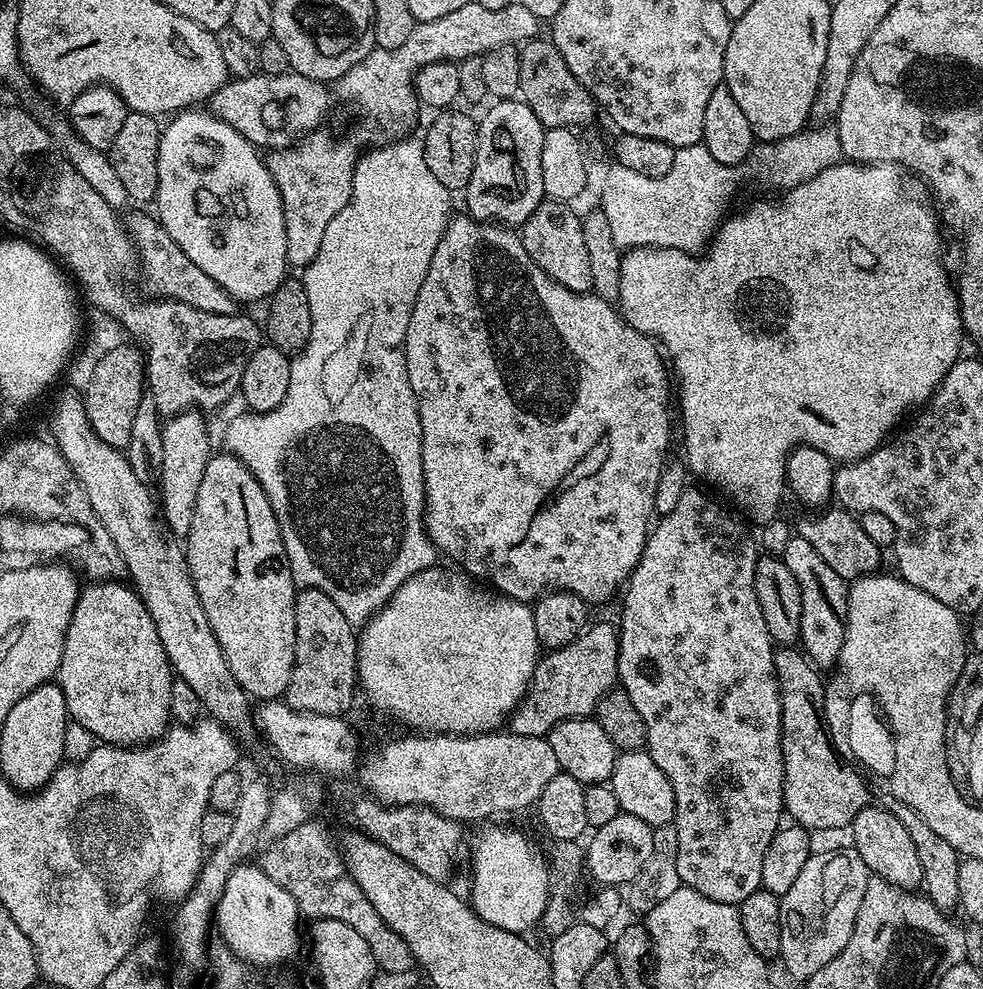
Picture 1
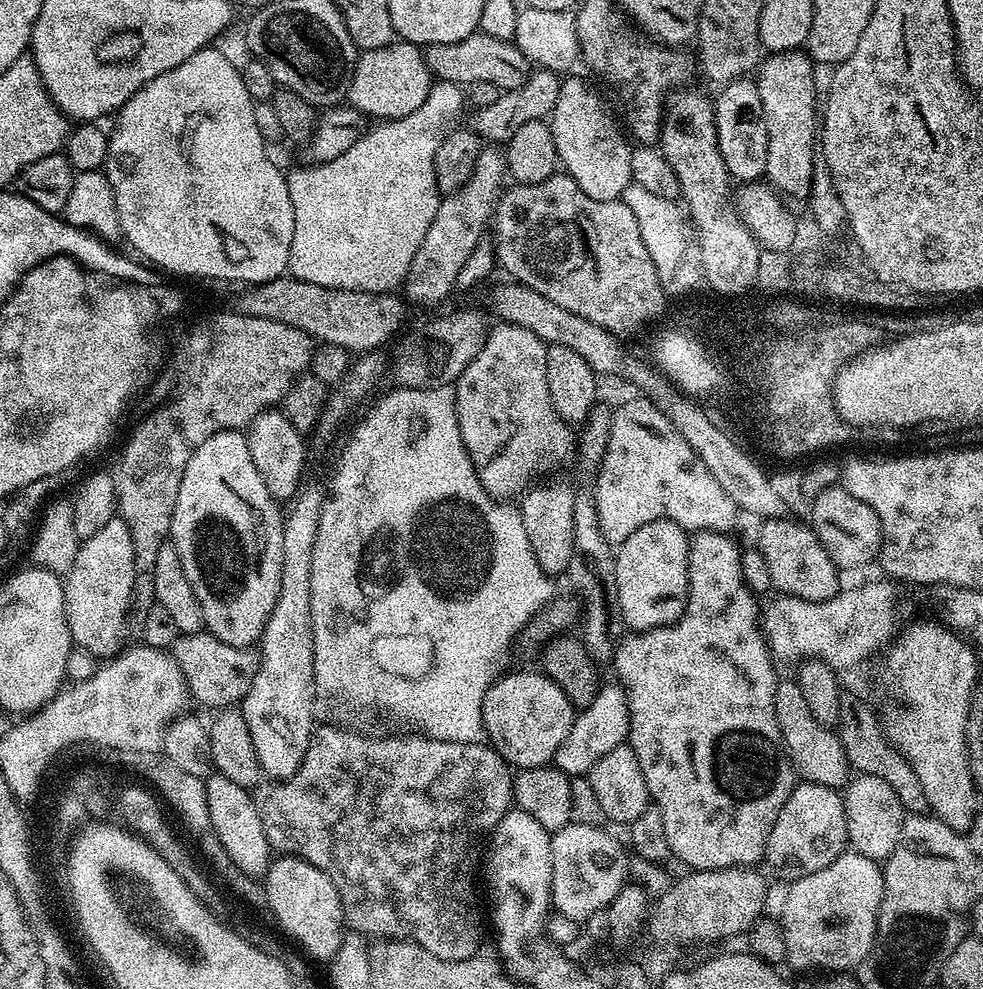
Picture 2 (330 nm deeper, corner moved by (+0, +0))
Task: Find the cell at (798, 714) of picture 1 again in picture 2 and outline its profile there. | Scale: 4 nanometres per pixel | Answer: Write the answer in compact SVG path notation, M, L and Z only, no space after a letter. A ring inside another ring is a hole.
M781 679L777 683L774 714L778 718L778 730L788 753L788 759L792 761L795 775L801 781L810 784L843 789L849 783L850 769L846 754L840 745L839 735L833 729L822 726L814 718L814 714L810 714L810 706L806 706L806 698L795 679Z

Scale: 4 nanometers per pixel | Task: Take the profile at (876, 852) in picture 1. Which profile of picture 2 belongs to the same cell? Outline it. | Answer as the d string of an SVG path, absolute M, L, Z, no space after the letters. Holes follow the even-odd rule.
M860 774L843 789L842 795L848 844L851 851L877 862L887 860L889 854L894 850L894 846L898 846L898 838L902 834L906 815L894 790L890 790L890 786L886 786L886 782L882 782L882 778Z

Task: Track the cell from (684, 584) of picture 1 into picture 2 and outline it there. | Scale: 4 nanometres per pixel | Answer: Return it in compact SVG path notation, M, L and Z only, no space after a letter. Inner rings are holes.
M700 530L691 537L688 545L688 604L684 607L684 612L678 620L673 624L667 624L665 628L652 628L649 632L633 631L632 636L628 636L624 641L615 645L614 663L616 662L616 672L620 675L618 679L619 687L623 688L628 697L628 738L627 743L634 750L634 754L638 758L638 766L642 766L642 774L646 778L646 786L651 803L658 810L662 810L662 823L666 825L666 842L670 842L670 850L675 859L680 859L685 864L685 869L695 870L698 872L713 872L719 868L743 868L745 866L756 866L756 863L765 859L768 850L768 835L774 826L774 822L778 818L778 814L782 810L782 806L786 802L786 798L790 798L794 787L794 769L792 761L788 759L788 753L782 743L782 737L778 730L778 718L774 714L774 694L776 693L776 685L778 683L778 675L776 676L777 665L774 663L774 657L768 651L768 642L764 638L762 631L762 604L759 604L757 593L749 590L748 583L744 580L742 574L742 555L741 545L736 545L732 541L733 537L726 532L714 532L711 530Z

